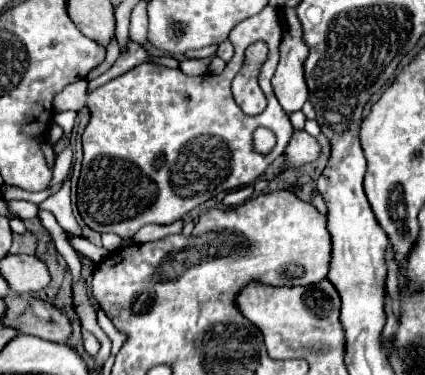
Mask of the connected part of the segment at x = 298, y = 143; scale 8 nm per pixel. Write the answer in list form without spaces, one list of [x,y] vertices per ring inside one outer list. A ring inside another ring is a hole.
[[[295,132],[287,150],[285,150],[285,166],[283,168],[301,168],[319,158],[321,146],[307,132]]]

